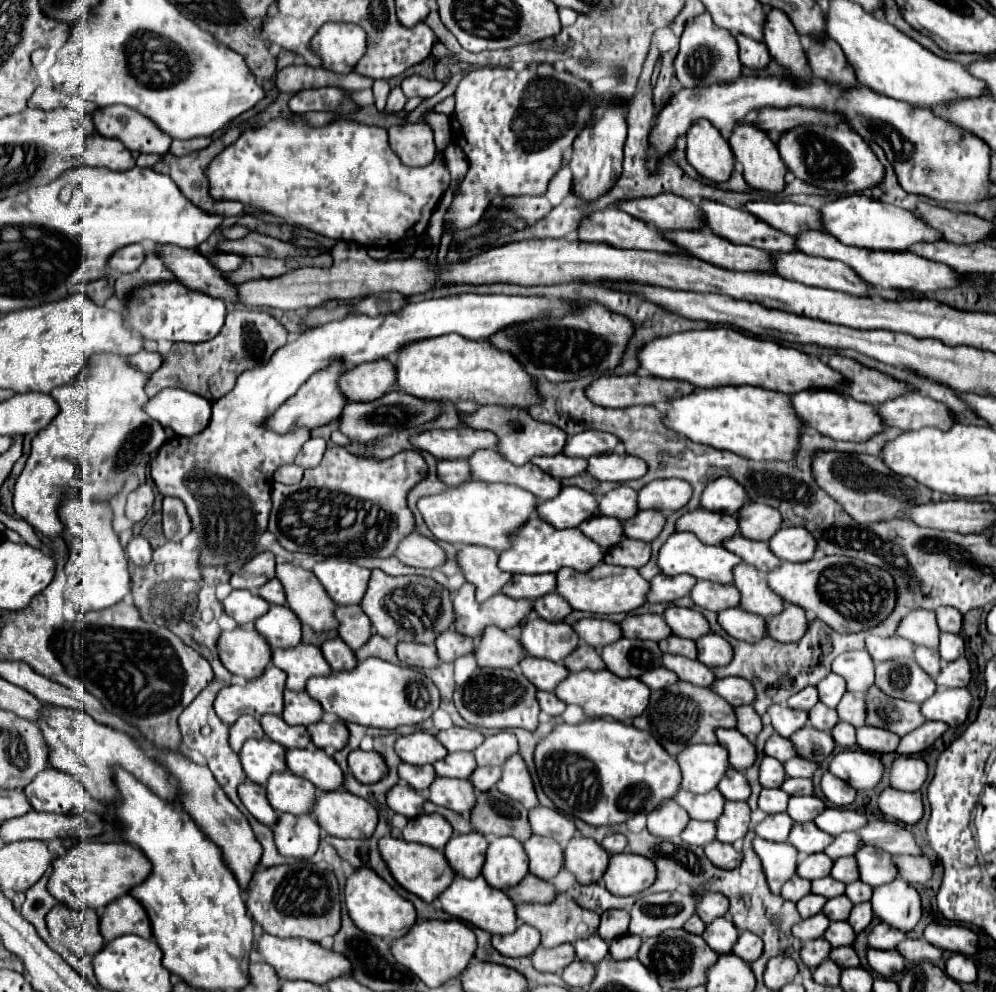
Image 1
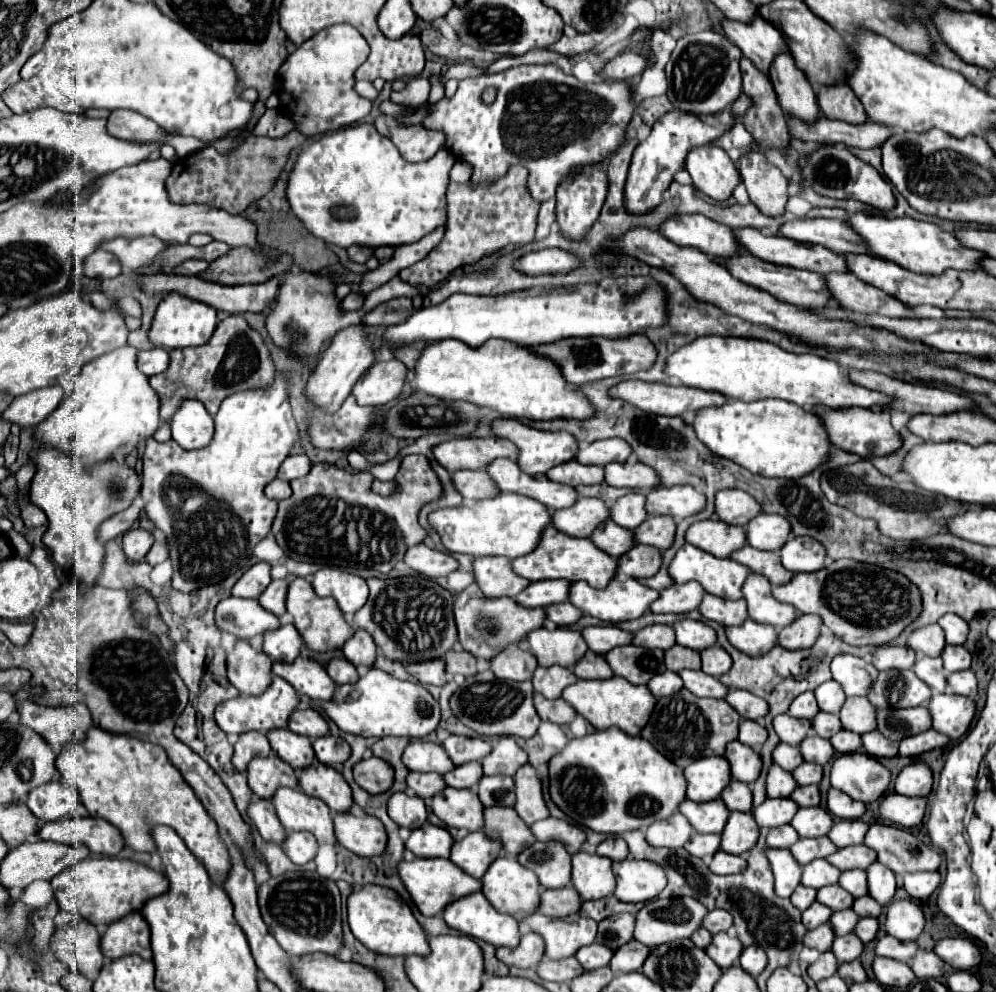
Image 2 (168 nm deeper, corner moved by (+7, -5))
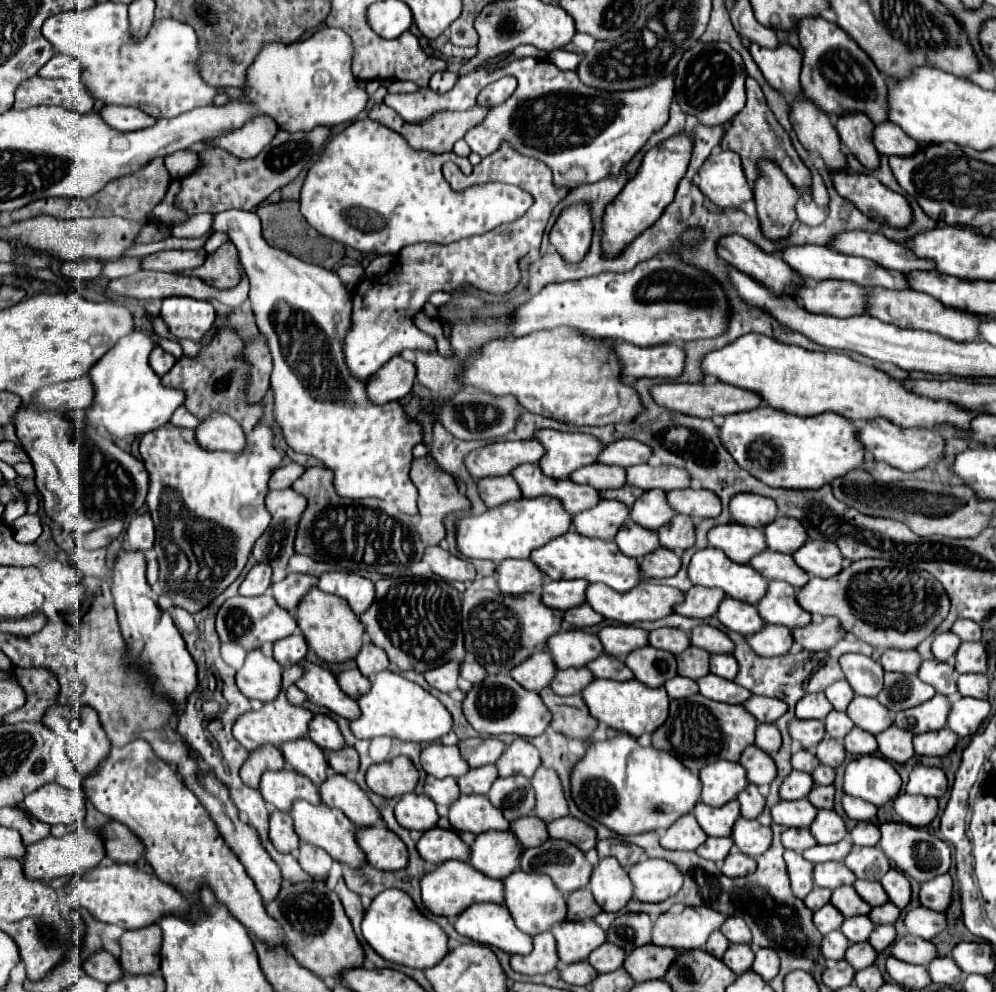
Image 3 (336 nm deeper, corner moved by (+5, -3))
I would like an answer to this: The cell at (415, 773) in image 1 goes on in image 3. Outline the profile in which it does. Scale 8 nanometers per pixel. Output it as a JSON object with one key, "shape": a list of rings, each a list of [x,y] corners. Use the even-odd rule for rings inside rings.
{"shape":[[[427,777],[425,779],[425,795],[429,795],[437,805],[437,813],[440,817],[446,817],[448,814],[448,807],[444,805],[449,805],[453,803],[453,799],[457,799],[461,795],[459,787],[457,787],[457,781],[453,777],[445,777],[445,779],[437,779],[437,777]]]}

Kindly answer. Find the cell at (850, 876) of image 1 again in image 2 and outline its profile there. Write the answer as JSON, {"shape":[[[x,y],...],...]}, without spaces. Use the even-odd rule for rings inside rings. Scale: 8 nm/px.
{"shape":[[[853,869],[853,871],[843,871],[839,885],[849,891],[853,897],[863,897],[863,893],[867,893],[867,873],[861,869]]]}

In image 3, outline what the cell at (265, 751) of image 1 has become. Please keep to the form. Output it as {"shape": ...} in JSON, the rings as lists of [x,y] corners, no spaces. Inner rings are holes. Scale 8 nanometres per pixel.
{"shape":[[[285,767],[281,771],[265,771],[261,775],[259,791],[263,799],[275,805],[279,811],[289,811],[293,799],[305,799],[309,803],[321,803],[317,787],[297,771]]]}

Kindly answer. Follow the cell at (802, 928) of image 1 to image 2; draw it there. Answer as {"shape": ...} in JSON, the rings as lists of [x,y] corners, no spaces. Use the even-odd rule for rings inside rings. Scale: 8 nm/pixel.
{"shape":[[[825,923],[825,925],[819,925],[817,929],[809,931],[803,939],[803,943],[811,949],[817,949],[819,953],[825,953],[825,951],[831,951],[831,945],[835,941],[835,933],[833,929]]]}

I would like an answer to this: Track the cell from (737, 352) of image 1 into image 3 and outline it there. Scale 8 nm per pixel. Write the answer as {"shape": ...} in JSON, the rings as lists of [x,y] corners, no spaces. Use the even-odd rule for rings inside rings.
{"shape":[[[749,333],[723,349],[711,351],[701,359],[701,371],[705,377],[713,377],[721,383],[735,385],[761,395],[761,399],[773,407],[795,415],[819,415],[823,411],[839,413],[853,423],[863,423],[871,417],[885,417],[899,427],[935,427],[949,423],[961,429],[969,429],[969,421],[977,413],[967,413],[953,403],[933,401],[907,391],[899,381],[887,373],[857,363],[843,353],[815,353],[797,345],[777,343],[775,339]]]}

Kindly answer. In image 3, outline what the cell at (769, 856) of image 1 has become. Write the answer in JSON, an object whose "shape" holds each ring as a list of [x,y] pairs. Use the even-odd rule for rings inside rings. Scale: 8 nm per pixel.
{"shape":[[[789,849],[785,851],[783,859],[785,859],[789,881],[791,881],[791,891],[795,897],[803,899],[813,889],[813,865],[805,861],[799,853]]]}

